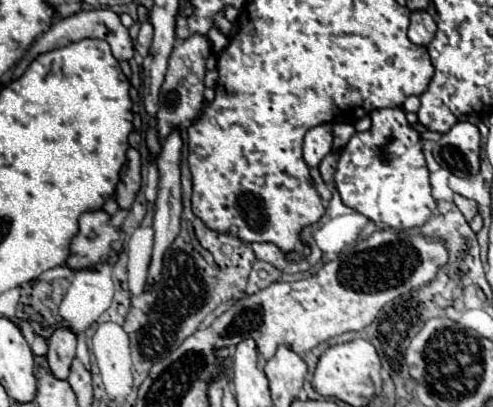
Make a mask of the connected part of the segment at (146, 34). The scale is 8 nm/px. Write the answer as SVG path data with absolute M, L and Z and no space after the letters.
M143 21L141 29L139 29L139 35L137 35L137 41L135 41L135 49L141 57L147 57L151 41L153 41L153 27L151 27L149 21Z

